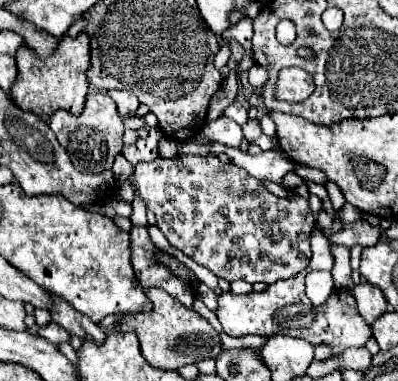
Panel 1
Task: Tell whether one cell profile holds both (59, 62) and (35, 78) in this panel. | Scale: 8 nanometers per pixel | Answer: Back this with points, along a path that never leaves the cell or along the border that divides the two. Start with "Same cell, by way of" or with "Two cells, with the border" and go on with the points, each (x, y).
Same cell, by way of (52, 75)

